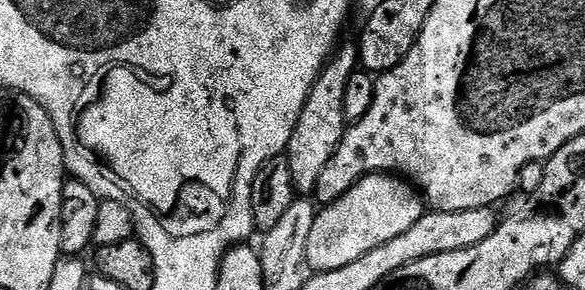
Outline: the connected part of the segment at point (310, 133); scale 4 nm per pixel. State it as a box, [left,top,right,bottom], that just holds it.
[285,46,359,197]

